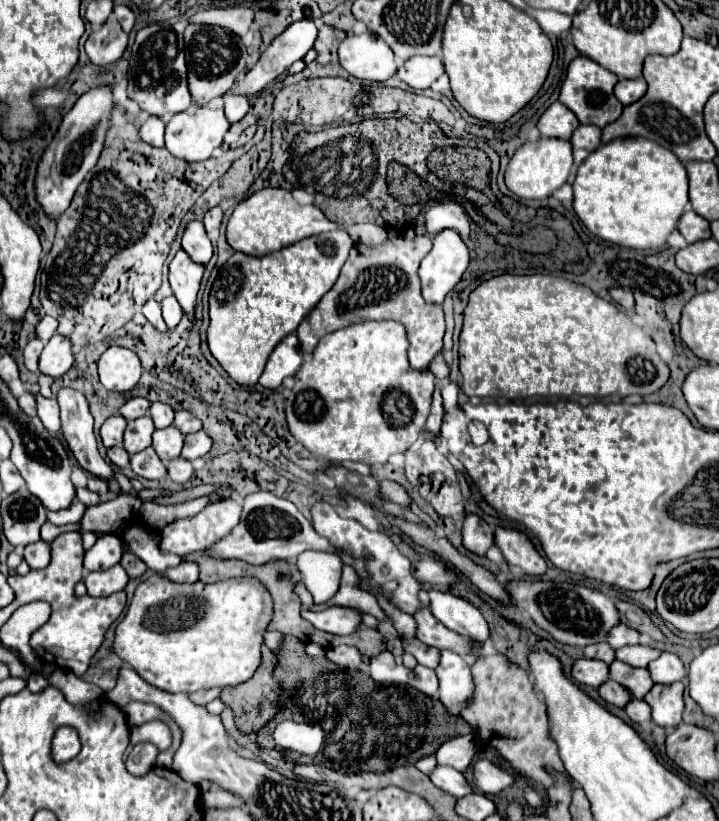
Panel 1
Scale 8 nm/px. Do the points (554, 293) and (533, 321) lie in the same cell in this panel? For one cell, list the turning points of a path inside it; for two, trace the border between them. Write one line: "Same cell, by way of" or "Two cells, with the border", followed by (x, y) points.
Same cell, by way of (539, 306)

